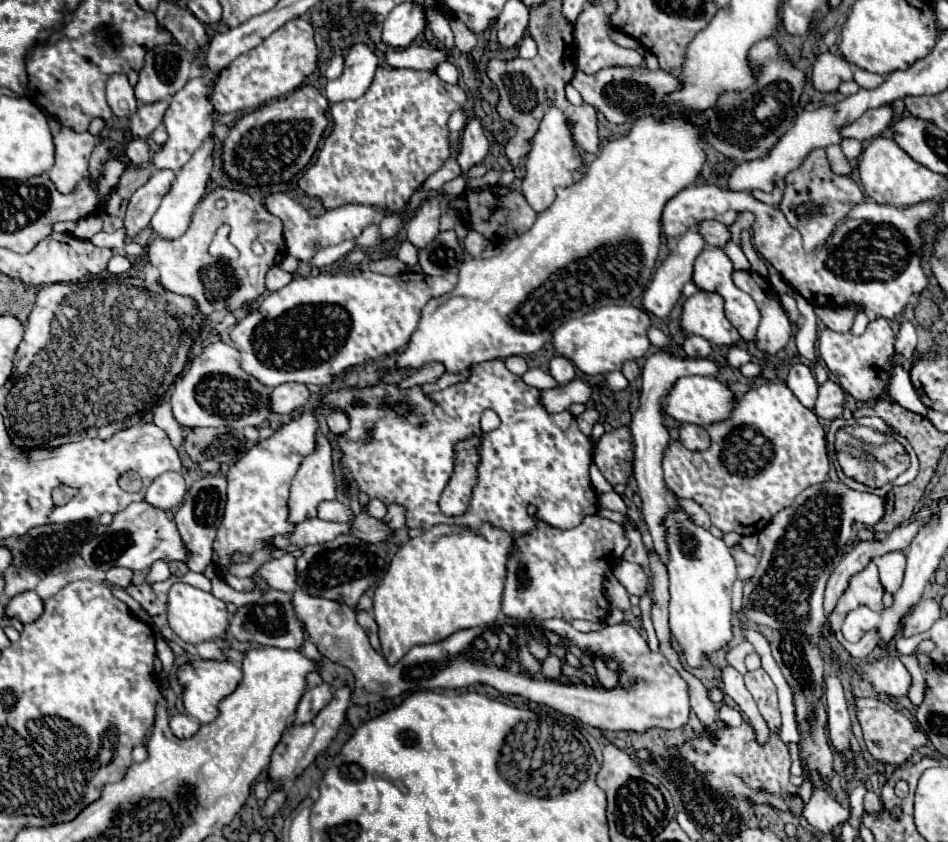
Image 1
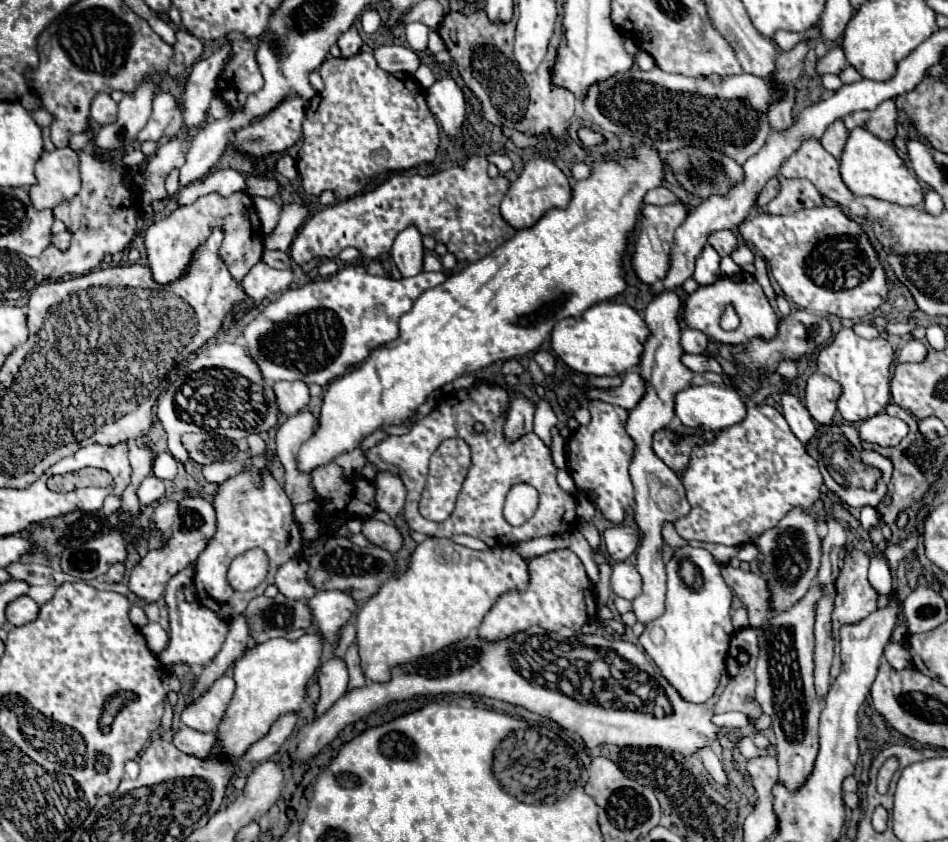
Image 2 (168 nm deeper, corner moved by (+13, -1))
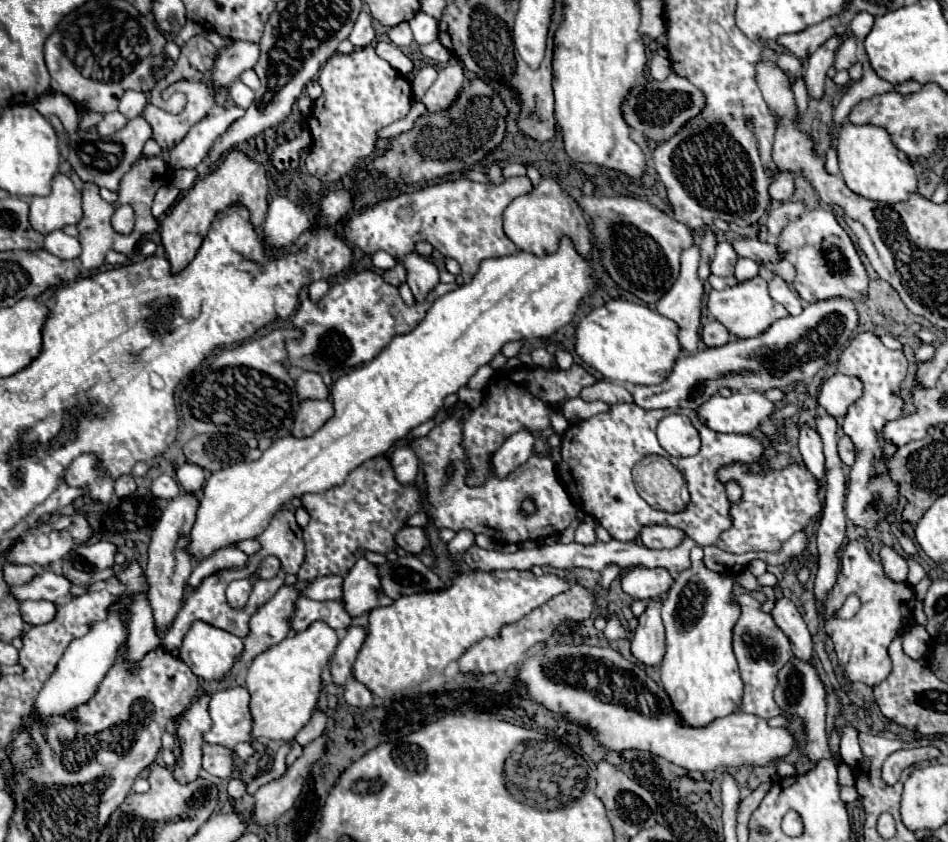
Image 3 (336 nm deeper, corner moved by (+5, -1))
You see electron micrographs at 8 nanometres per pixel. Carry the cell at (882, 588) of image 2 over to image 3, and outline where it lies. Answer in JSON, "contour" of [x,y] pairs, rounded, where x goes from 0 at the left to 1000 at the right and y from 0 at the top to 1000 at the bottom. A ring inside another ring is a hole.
{"contour":[[[932,648],[928,653],[928,660],[930,660],[930,670],[932,670],[932,679],[937,686],[941,686],[943,691],[954,691],[956,684],[958,684],[958,670],[956,665],[945,658],[941,651]]]}

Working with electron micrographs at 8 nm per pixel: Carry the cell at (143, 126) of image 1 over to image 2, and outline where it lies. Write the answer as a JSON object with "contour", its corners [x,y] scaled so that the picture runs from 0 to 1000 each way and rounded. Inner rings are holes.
{"contour":[[[167,109],[162,114],[162,126],[160,126],[160,135],[156,147],[143,159],[146,169],[154,169],[154,166],[162,166],[167,169],[171,164],[171,157],[175,154],[175,150],[181,145],[184,135],[188,133],[188,121],[175,112],[175,109]]]}

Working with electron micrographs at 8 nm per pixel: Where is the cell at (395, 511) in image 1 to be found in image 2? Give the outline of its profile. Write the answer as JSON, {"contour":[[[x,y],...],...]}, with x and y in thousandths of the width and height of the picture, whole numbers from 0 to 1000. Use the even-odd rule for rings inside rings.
{"contour":[[[399,561],[395,575],[397,575],[399,606],[407,608],[411,615],[418,615],[424,608],[428,591],[428,580],[424,570],[411,561]]]}

